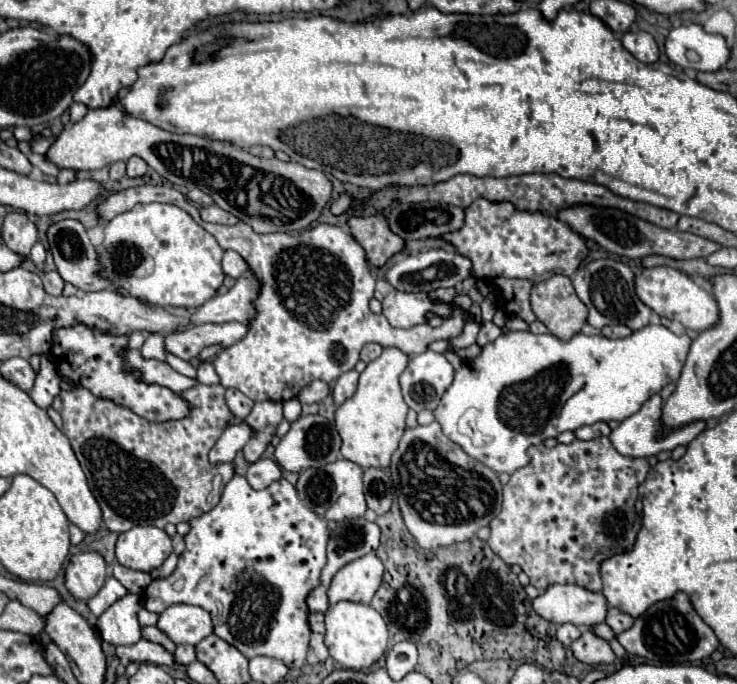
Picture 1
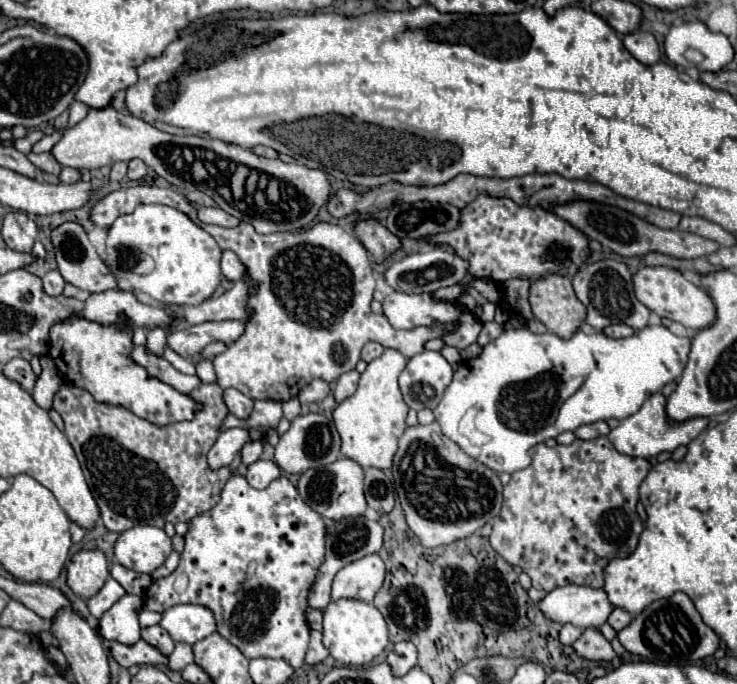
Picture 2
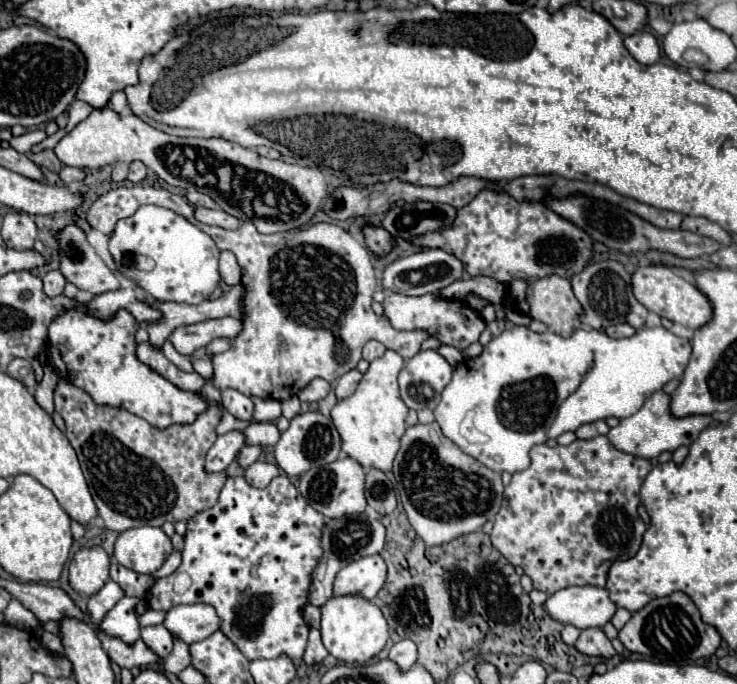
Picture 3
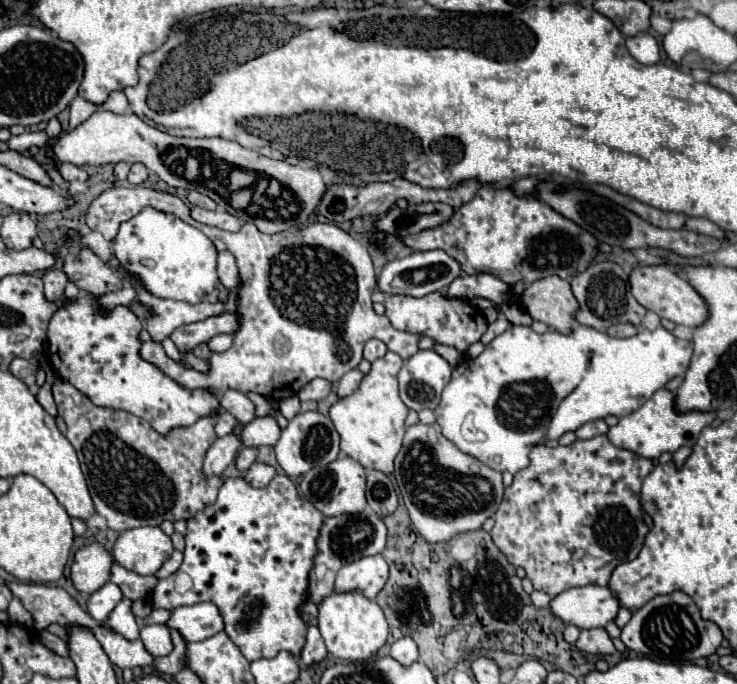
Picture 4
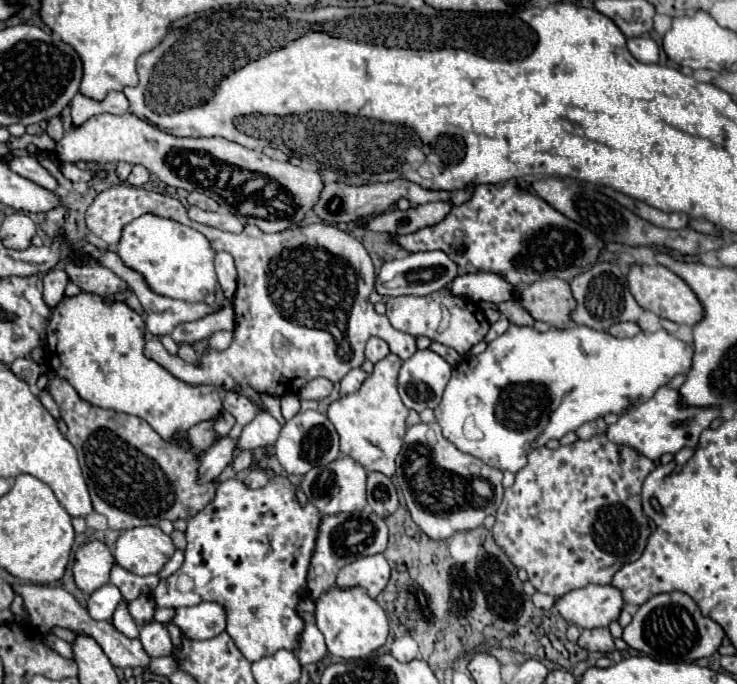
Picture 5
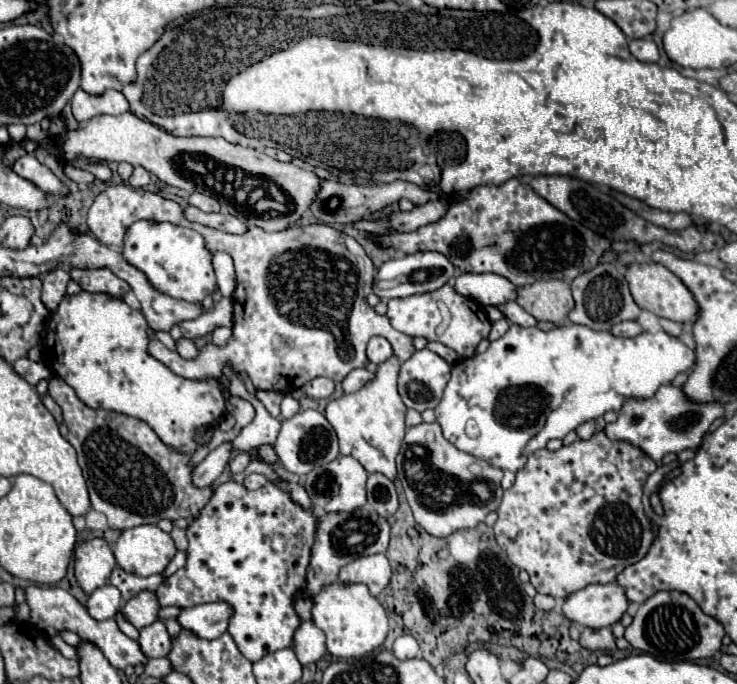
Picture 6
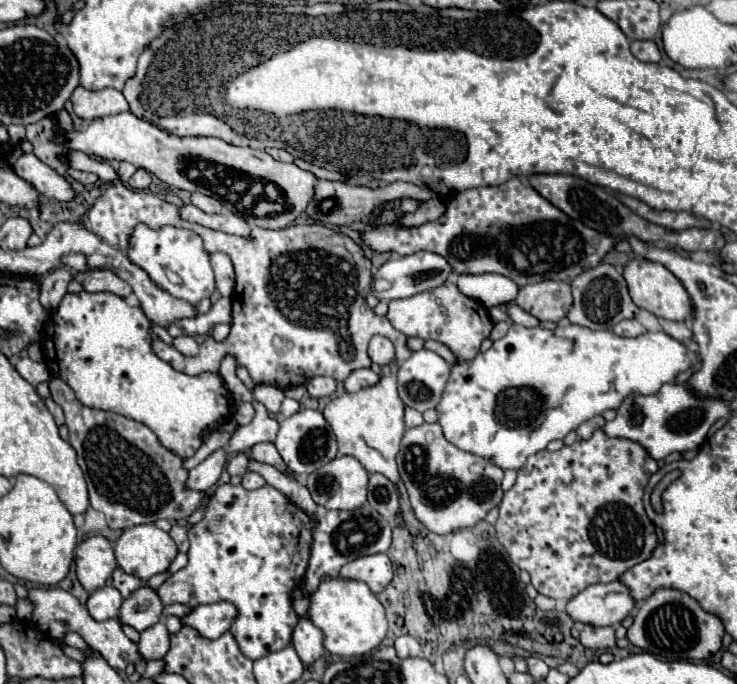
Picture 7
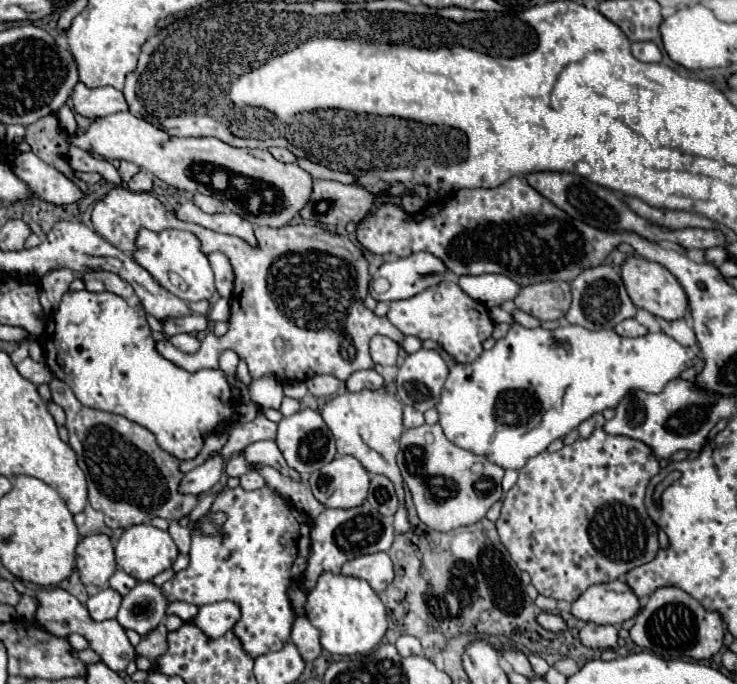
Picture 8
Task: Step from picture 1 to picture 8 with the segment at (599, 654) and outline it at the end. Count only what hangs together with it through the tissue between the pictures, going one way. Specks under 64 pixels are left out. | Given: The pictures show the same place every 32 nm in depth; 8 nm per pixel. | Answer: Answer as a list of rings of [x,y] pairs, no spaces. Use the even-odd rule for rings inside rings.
[[[586,622],[580,630],[580,642],[588,648],[616,648],[618,630],[614,626],[596,626],[592,622]]]

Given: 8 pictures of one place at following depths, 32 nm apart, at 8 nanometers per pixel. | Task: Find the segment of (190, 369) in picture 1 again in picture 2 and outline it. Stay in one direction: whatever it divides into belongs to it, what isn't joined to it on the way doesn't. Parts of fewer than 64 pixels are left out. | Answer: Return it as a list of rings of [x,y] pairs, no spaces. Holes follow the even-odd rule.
[[[166,348],[164,350],[164,358],[178,370],[178,372],[184,372],[184,374],[196,374],[196,368],[194,368],[194,364],[190,362],[190,360],[186,360],[186,358],[182,358],[182,356],[178,356],[176,352],[172,352],[170,348]]]

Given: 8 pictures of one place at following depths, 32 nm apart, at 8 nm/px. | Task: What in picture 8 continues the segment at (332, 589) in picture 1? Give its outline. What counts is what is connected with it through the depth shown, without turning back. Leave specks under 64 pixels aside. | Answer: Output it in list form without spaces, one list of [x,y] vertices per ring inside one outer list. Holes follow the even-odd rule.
[[[386,552],[358,556],[358,558],[350,560],[348,564],[344,564],[342,574],[366,580],[374,592],[382,592],[394,580],[392,560]]]

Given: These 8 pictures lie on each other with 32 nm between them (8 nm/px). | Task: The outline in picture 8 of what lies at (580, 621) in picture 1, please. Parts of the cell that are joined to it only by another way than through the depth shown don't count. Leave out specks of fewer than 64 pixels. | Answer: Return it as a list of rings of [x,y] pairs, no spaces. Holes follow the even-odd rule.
[[[624,580],[594,584],[570,604],[570,612],[574,618],[600,626],[618,626],[624,620],[634,618],[638,610],[638,598]]]

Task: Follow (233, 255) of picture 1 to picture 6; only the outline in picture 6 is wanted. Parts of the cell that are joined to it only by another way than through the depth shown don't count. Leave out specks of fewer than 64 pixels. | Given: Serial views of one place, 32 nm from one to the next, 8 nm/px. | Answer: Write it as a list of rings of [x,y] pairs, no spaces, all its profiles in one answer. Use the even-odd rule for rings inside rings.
[[[216,252],[214,254],[214,270],[216,270],[216,278],[220,284],[222,296],[232,298],[234,288],[236,288],[236,274],[234,274],[232,256],[228,256],[226,252]]]

